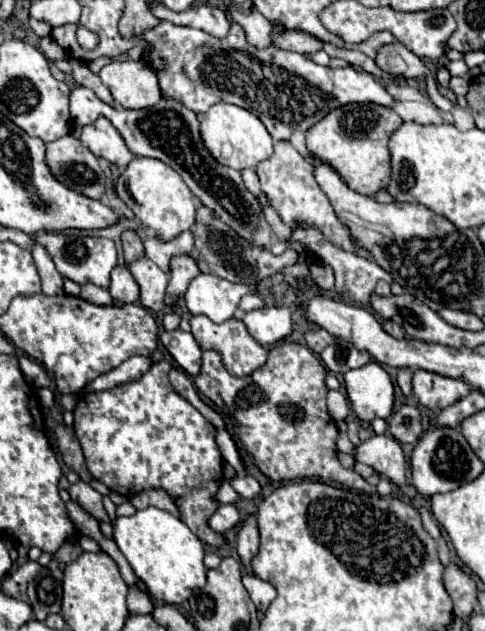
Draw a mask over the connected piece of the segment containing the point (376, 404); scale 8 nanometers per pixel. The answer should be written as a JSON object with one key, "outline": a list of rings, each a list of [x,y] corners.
{"outline":[[[377,361],[347,371],[345,389],[351,401],[351,409],[361,421],[391,417],[395,403],[393,381]]]}

